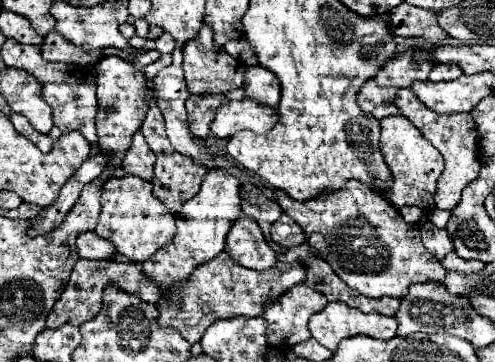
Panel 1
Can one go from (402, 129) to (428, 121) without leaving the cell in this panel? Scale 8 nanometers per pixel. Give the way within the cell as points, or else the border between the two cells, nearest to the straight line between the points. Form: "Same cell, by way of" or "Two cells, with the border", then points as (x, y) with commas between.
Two cells, with the border (401, 115), (410, 120), (422, 133), (422, 136), (430, 144), (433, 144), (443, 156), (444, 169), (437, 181), (437, 190), (434, 196), (435, 203)

